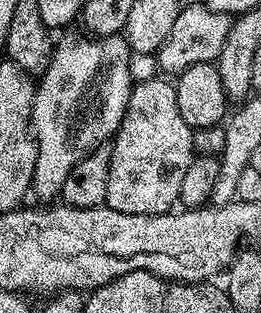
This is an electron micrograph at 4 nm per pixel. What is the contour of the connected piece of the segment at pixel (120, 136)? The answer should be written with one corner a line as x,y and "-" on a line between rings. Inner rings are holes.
169,78
142,79
133,84
128,97
126,112
118,132
114,134
110,147
110,172
108,173
108,193
105,206
120,213
133,215
165,215
170,206
178,203
180,185
184,182
184,173
192,165
196,154
192,145
192,128
180,117
180,105
176,105
176,89

